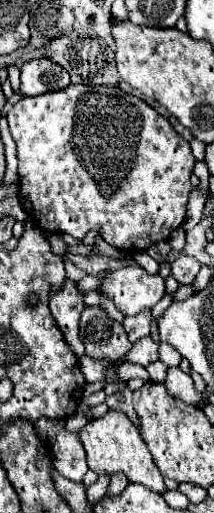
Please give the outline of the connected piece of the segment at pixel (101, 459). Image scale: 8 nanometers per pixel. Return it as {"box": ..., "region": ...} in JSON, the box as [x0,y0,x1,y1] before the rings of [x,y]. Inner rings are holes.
{"box":[79,409,167,493],"region":[[[113,409],[107,411],[107,415],[87,423],[87,427],[83,427],[79,431],[79,439],[85,449],[87,465],[91,471],[95,471],[97,475],[125,473],[125,477],[131,483],[141,483],[155,493],[165,493],[167,487],[163,483],[163,475],[159,473],[157,465],[153,463],[151,451],[147,449],[147,445],[143,443],[143,439],[139,435],[141,435],[139,429],[127,419],[127,415],[121,411],[113,411]]]}

